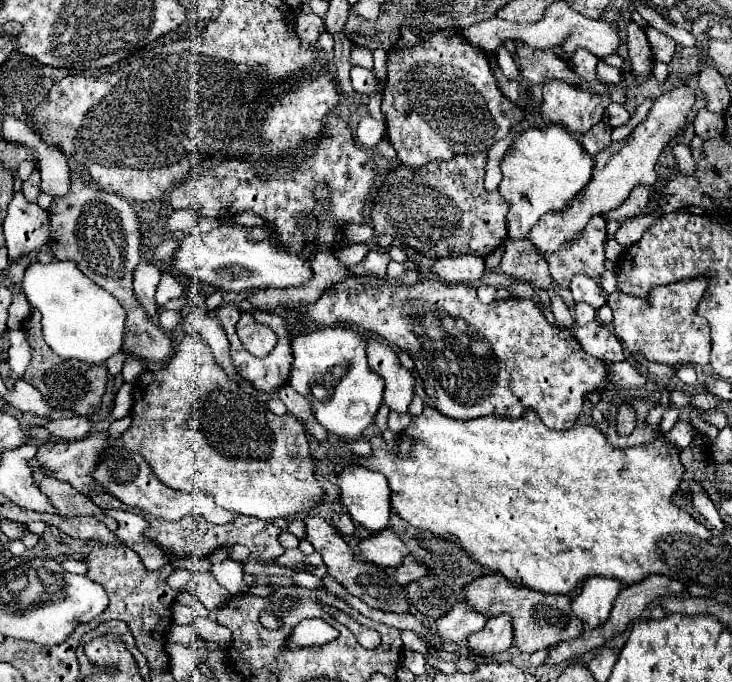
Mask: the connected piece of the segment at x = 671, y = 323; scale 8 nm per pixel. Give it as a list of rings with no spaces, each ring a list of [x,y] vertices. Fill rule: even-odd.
[[[692,279],[692,281],[676,281],[668,285],[660,285],[648,293],[648,297],[626,297],[616,291],[608,295],[608,305],[614,311],[614,335],[620,337],[624,347],[630,353],[640,351],[646,359],[664,365],[696,365],[704,367],[710,363],[710,329],[708,323],[696,315],[696,305],[700,297],[706,293],[708,281]]]

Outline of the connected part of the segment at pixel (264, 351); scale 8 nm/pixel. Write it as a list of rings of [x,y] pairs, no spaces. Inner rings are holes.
[[[252,313],[241,314],[236,331],[242,345],[256,357],[266,357],[276,345],[276,335],[266,325],[256,323]]]

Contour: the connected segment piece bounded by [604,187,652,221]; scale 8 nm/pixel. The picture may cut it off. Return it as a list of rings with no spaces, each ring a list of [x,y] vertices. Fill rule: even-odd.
[[[636,187],[630,197],[618,207],[614,209],[612,213],[606,213],[604,217],[608,221],[624,221],[624,219],[630,219],[634,215],[640,215],[646,211],[648,207],[648,199],[650,199],[650,193],[652,193],[652,187]]]

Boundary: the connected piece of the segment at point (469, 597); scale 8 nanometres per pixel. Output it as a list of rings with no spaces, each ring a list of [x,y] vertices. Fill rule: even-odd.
[[[490,573],[484,577],[478,577],[464,589],[466,601],[480,613],[488,613],[490,617],[500,613],[512,615],[514,625],[514,643],[522,653],[534,653],[538,649],[548,649],[552,645],[558,645],[560,641],[568,641],[578,637],[583,629],[581,622],[570,609],[572,599],[568,595],[546,595],[534,589],[528,589],[518,583],[510,583],[506,577],[498,573]]]

